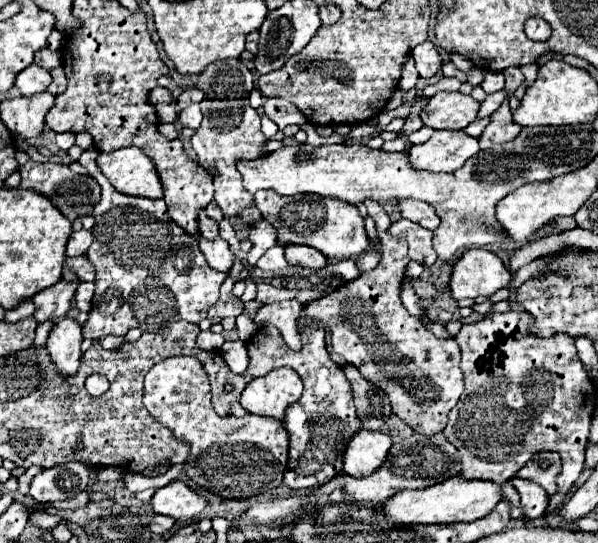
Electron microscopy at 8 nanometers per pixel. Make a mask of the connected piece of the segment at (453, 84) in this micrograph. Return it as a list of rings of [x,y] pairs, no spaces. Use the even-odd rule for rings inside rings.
[[[441,76],[441,78],[433,78],[431,84],[425,86],[423,94],[431,96],[431,94],[435,94],[439,90],[459,90],[459,86],[461,86],[459,78],[445,78],[445,76]]]

